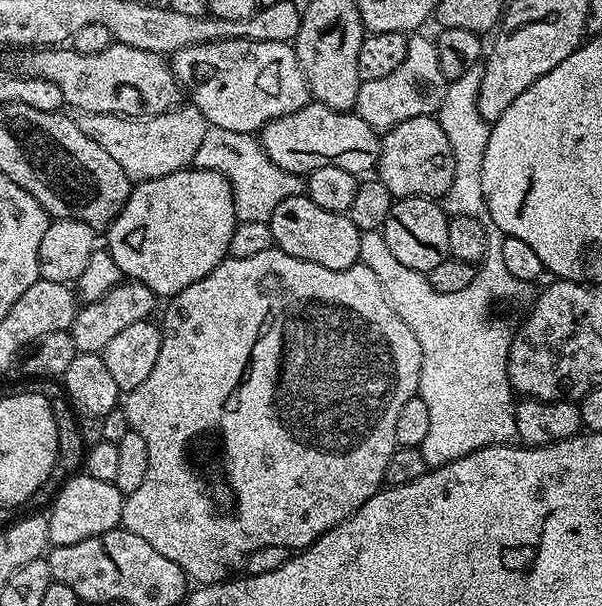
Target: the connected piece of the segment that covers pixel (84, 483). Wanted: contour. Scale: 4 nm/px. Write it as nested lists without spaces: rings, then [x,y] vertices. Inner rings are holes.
[[[86,474],[72,476],[60,487],[49,512],[47,525],[51,544],[58,546],[81,542],[85,538],[93,538],[111,528],[120,527],[124,499],[123,493],[112,481],[93,478]]]

